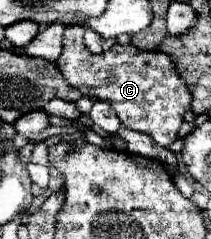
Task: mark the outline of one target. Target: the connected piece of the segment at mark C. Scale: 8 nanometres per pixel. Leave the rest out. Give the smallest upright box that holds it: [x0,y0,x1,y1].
[56,26,192,148]

